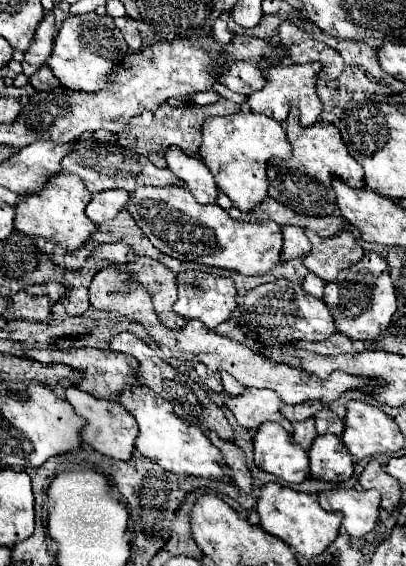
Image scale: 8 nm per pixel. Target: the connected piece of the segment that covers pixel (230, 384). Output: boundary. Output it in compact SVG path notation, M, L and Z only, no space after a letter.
M220 373L222 375L222 383L224 383L224 391L228 395L240 395L244 391L244 387L232 377L232 375L226 375L226 373Z

